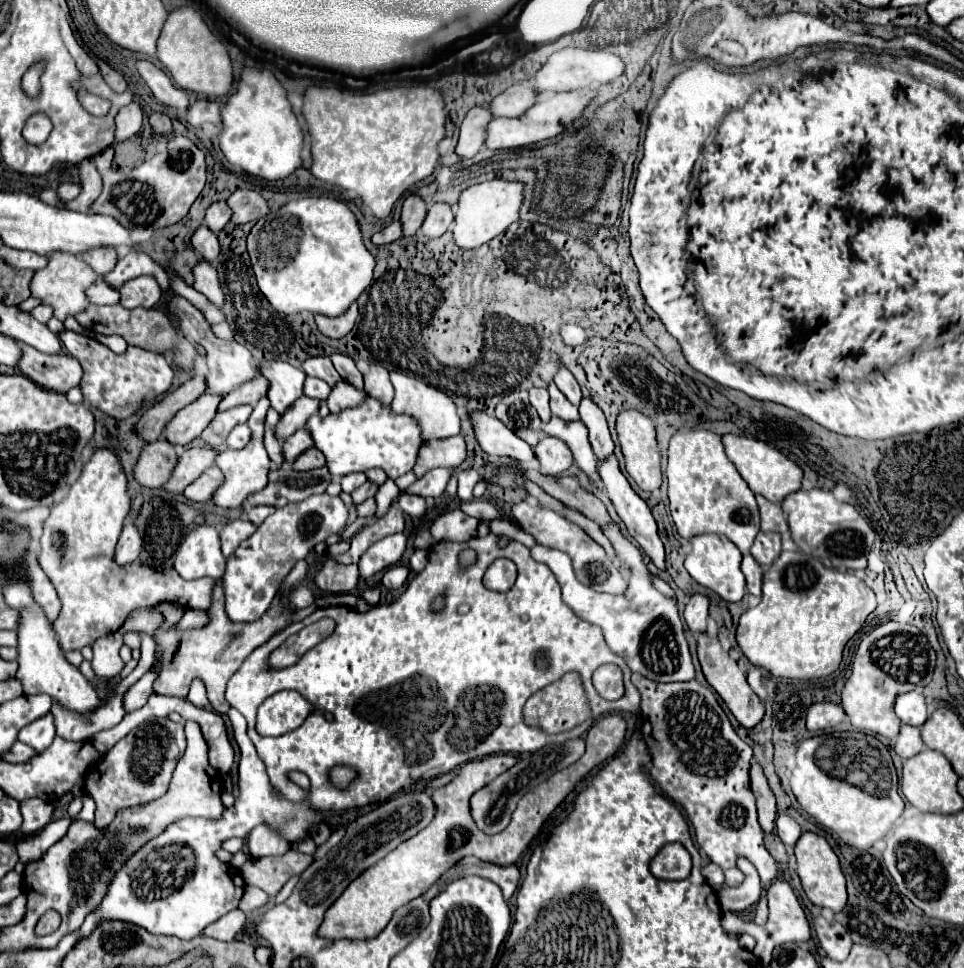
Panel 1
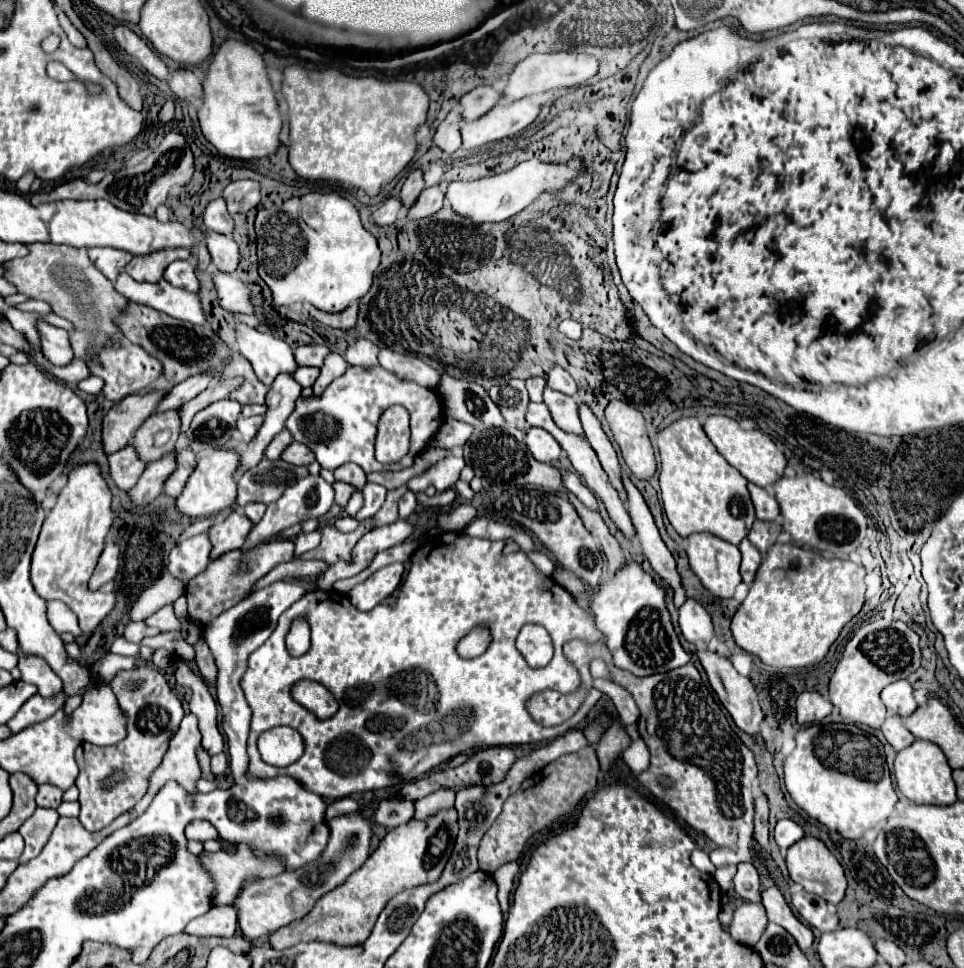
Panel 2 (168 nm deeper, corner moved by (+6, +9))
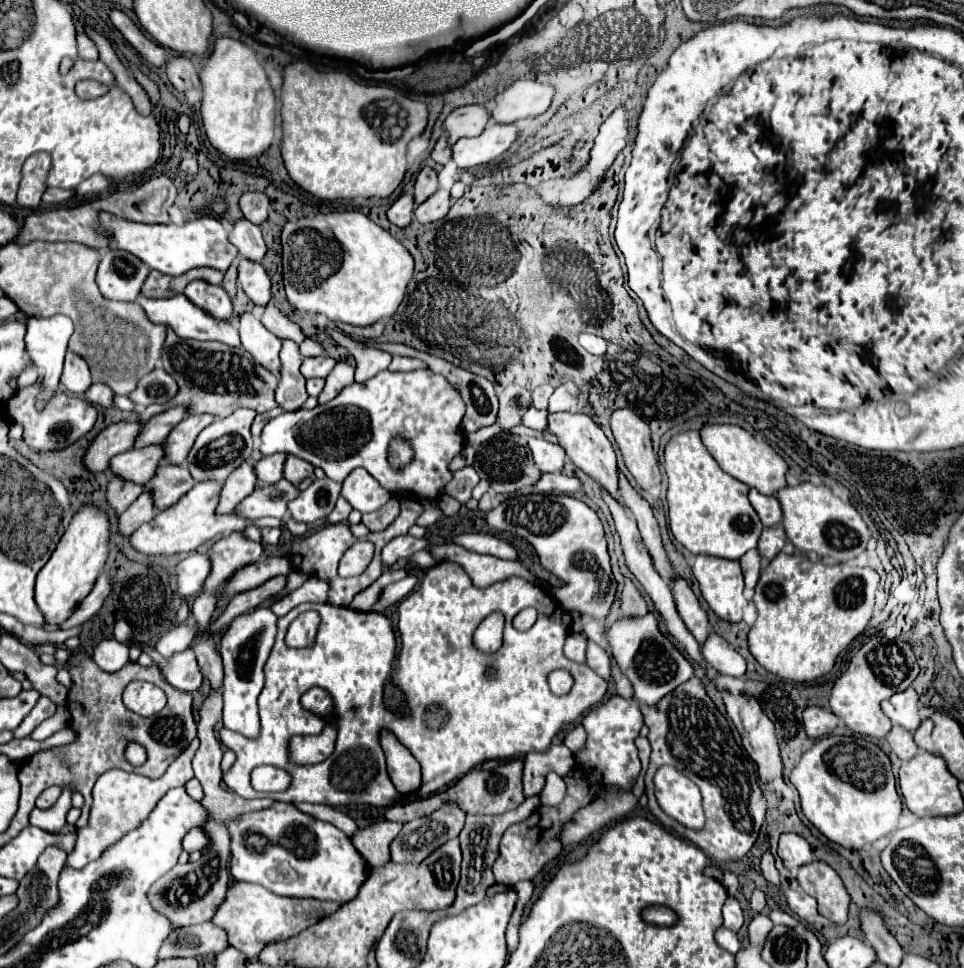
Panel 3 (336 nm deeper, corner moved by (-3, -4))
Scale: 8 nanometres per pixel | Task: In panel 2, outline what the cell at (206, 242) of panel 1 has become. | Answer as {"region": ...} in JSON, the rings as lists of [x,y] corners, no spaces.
{"region":[[[208,232],[206,244],[212,254],[212,264],[220,272],[228,272],[228,274],[236,272],[236,268],[240,264],[240,250],[238,250],[238,244],[230,236]]]}

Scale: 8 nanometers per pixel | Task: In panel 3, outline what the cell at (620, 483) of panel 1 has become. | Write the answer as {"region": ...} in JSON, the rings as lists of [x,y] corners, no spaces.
{"region":[[[677,575],[675,581],[669,583],[671,585],[671,591],[673,591],[673,597],[675,597],[675,605],[677,605],[677,611],[685,623],[685,627],[691,631],[691,635],[703,643],[703,639],[707,639],[707,633],[709,633],[709,621],[707,621],[707,613],[701,609],[697,597],[693,595],[691,587],[687,585],[687,581]]]}

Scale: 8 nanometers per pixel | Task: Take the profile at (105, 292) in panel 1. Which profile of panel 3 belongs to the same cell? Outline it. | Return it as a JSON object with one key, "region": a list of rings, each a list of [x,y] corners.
{"region":[[[139,295],[139,305],[145,309],[147,317],[153,323],[161,323],[161,325],[169,325],[179,337],[183,339],[199,339],[199,341],[221,341],[227,343],[231,347],[241,345],[239,341],[239,333],[235,323],[231,323],[229,319],[217,319],[213,315],[209,315],[207,311],[203,311],[201,307],[195,307],[185,295],[175,295],[175,297],[167,297],[167,299],[149,299]]]}

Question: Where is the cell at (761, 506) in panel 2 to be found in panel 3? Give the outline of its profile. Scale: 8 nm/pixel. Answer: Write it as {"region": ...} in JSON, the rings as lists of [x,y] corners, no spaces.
{"region":[[[751,489],[749,501],[751,501],[753,509],[757,511],[757,515],[761,517],[761,523],[765,527],[773,527],[773,525],[779,525],[783,521],[781,505],[775,497],[767,497],[767,495],[761,495],[757,489]]]}

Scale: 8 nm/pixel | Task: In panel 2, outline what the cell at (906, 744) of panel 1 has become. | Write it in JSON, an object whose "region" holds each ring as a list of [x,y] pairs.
{"region":[[[888,716],[886,722],[882,724],[882,734],[886,736],[888,744],[894,750],[902,750],[902,748],[910,746],[914,740],[922,740],[922,738],[912,736],[912,732],[906,728],[906,718],[902,722],[900,716]]]}

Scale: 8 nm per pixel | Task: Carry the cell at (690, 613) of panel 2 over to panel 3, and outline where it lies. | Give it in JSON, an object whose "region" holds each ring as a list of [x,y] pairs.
{"region":[[[713,629],[709,631],[707,641],[701,645],[703,659],[723,675],[741,677],[745,673],[745,659],[727,645],[723,637],[719,637]]]}

